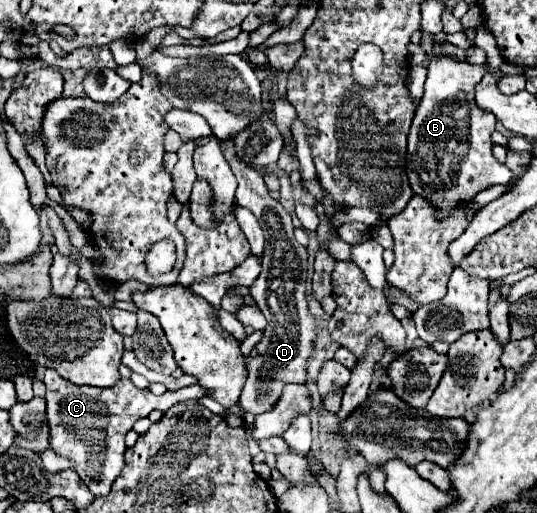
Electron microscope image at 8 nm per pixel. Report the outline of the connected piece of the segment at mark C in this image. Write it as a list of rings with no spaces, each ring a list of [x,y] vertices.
[[[46,370],[46,420],[50,428],[50,448],[74,464],[74,472],[84,480],[94,496],[106,496],[112,488],[112,482],[120,474],[124,466],[124,436],[134,426],[138,418],[148,416],[152,410],[166,412],[170,406],[190,400],[202,398],[204,392],[192,384],[188,388],[176,392],[164,392],[162,396],[154,396],[148,388],[140,390],[132,384],[132,380],[122,378],[112,388],[92,388],[92,386],[76,386],[64,380],[56,370]]]

